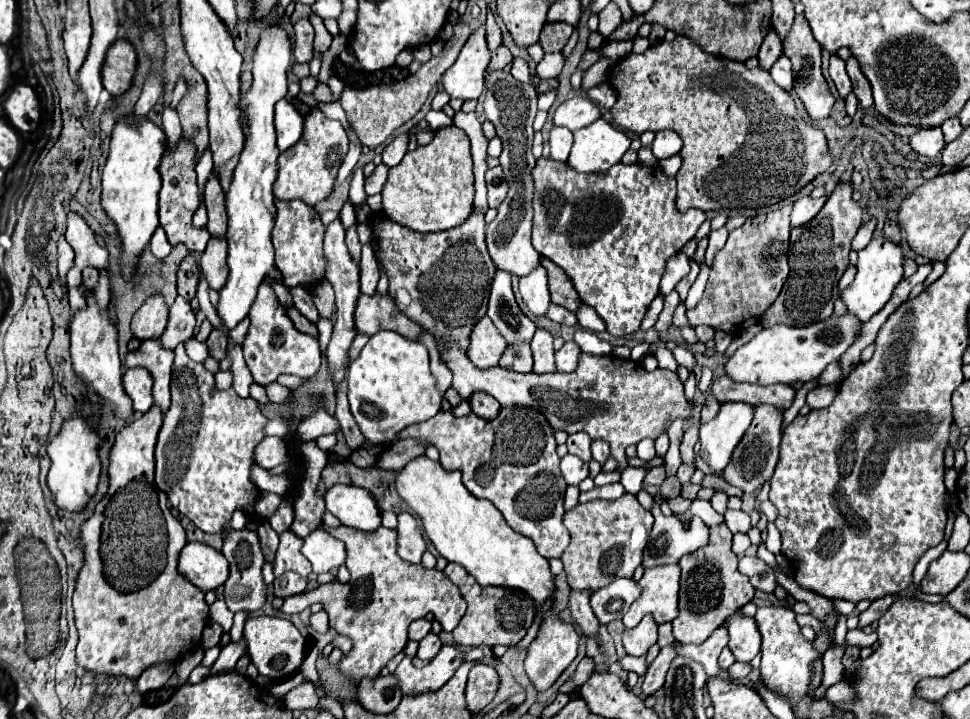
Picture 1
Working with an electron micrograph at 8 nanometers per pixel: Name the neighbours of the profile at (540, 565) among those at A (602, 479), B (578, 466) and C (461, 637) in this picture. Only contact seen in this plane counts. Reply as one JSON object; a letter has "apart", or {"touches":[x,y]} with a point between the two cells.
{"A":"apart","B":"apart","C":{"touches":[494,586]}}

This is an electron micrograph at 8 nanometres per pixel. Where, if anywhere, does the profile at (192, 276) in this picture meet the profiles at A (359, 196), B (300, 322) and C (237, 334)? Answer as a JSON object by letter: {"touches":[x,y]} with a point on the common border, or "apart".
{"A":"apart","B":"apart","C":"apart"}

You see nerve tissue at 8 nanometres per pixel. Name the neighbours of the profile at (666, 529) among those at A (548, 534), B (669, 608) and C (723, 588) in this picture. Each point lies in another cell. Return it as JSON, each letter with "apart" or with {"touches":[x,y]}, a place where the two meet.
{"A":"apart","B":{"touches":[661,564]},"C":{"touches":[698,547]}}

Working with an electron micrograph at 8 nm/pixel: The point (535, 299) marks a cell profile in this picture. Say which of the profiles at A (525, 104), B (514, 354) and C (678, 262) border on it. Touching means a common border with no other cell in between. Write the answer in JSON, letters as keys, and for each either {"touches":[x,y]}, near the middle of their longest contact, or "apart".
{"A":{"touches":[530,273]},"B":"apart","C":"apart"}

